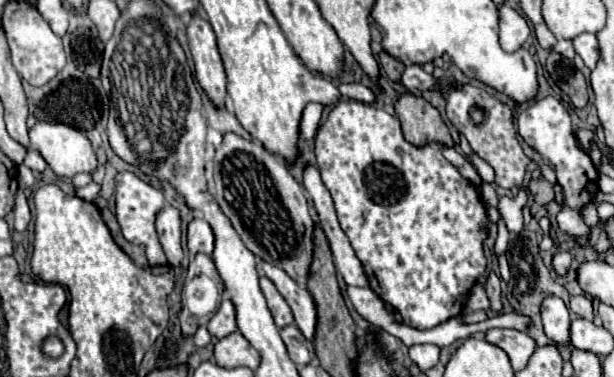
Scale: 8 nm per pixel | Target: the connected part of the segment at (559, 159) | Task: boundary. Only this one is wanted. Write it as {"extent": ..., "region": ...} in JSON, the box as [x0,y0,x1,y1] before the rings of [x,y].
{"extent":[516,96,598,236],"region":[[[546,96],[542,100],[536,100],[530,108],[522,110],[518,114],[516,122],[518,122],[518,134],[522,136],[522,140],[530,148],[534,148],[556,172],[558,184],[562,186],[564,202],[562,202],[562,210],[558,212],[558,218],[556,218],[560,230],[570,234],[570,236],[586,236],[590,228],[582,222],[580,208],[594,198],[594,194],[598,190],[598,186],[596,186],[598,174],[596,174],[596,168],[594,168],[590,156],[586,152],[582,152],[577,145],[570,114],[566,112],[566,108],[556,98]]]}

